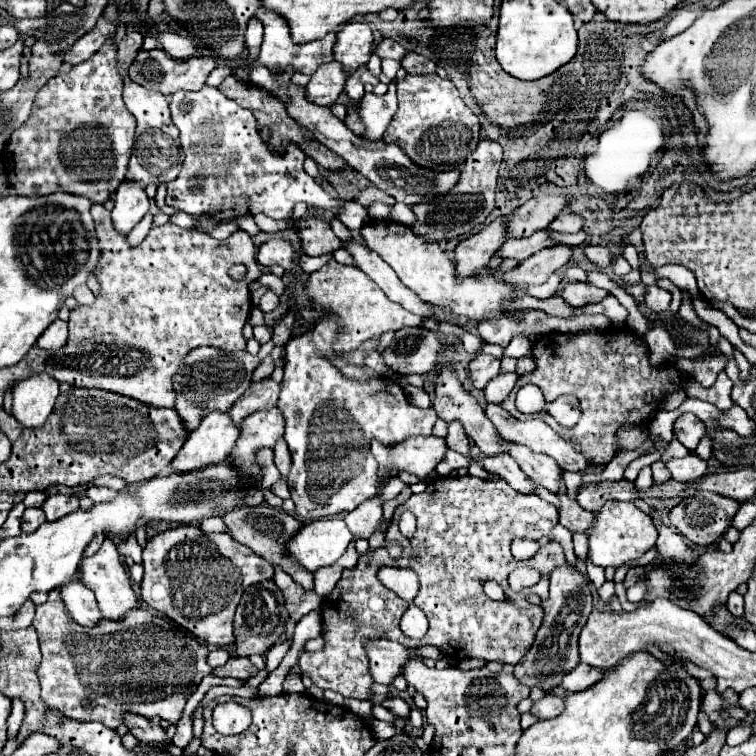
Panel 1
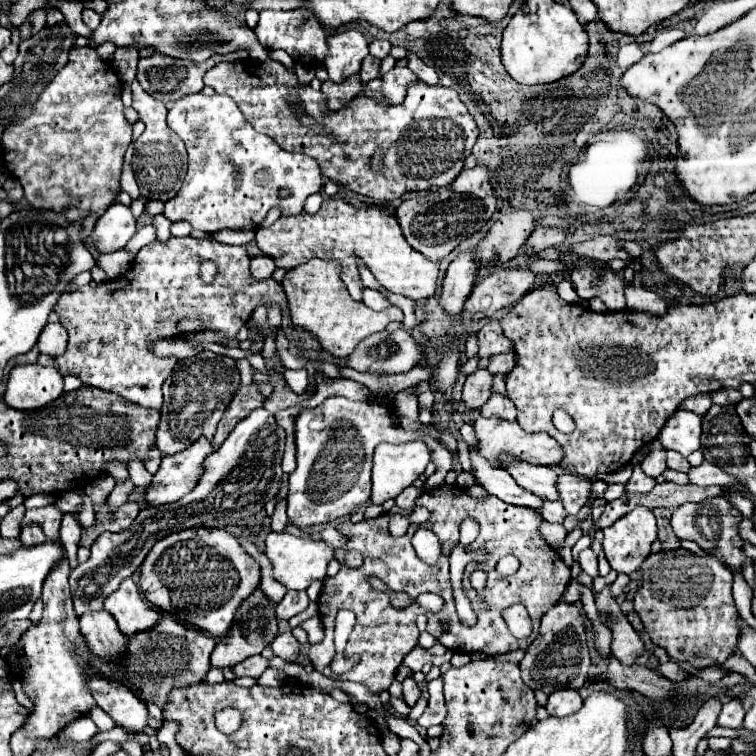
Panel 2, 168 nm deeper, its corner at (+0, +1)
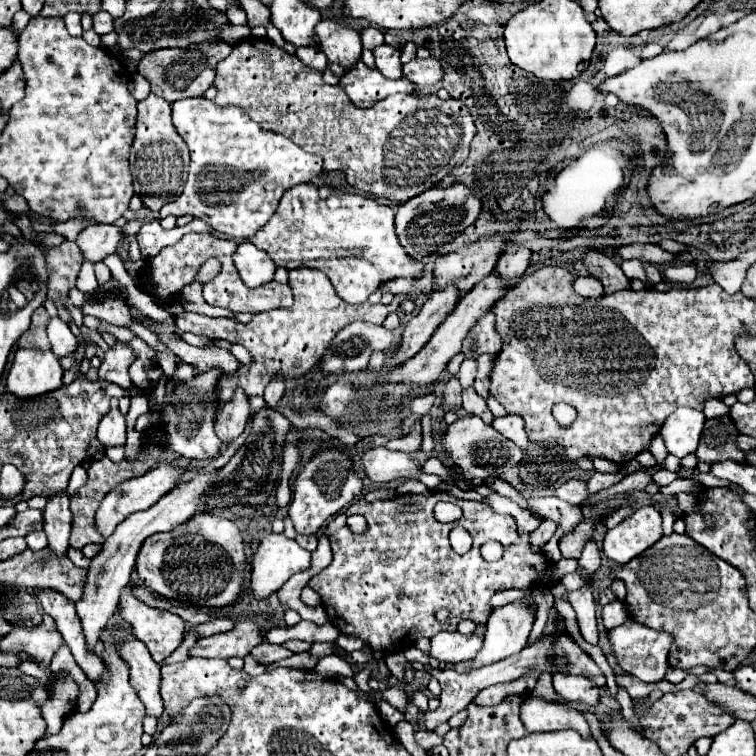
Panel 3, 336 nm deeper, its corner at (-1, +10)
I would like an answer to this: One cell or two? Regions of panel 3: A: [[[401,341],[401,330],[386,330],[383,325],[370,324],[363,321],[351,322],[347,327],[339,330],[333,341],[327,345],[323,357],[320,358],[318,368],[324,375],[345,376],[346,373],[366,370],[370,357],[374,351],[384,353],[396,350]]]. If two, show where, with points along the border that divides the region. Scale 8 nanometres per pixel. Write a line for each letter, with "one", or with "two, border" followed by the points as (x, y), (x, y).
A: one

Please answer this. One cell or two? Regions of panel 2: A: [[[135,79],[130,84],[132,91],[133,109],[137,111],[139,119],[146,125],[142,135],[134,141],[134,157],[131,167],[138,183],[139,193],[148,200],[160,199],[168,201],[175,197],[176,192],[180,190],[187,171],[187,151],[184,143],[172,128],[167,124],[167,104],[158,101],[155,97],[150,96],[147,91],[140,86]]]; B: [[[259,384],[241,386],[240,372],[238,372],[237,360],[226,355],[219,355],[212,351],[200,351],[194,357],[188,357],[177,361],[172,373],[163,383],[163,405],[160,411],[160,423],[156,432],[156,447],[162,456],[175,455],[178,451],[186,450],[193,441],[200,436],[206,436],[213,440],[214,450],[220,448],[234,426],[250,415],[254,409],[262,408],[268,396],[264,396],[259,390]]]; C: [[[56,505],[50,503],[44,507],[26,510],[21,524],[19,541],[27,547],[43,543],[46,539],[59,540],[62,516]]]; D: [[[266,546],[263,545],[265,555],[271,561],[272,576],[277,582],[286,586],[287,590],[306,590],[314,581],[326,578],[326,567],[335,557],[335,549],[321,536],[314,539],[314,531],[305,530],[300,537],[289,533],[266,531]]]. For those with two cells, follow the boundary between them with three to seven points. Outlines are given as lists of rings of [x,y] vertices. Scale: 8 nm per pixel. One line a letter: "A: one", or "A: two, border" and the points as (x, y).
A: one
B: two, border (241, 386), (234, 393), (218, 421), (213, 439)
C: two, border (21, 526), (35, 522), (47, 538)
D: one

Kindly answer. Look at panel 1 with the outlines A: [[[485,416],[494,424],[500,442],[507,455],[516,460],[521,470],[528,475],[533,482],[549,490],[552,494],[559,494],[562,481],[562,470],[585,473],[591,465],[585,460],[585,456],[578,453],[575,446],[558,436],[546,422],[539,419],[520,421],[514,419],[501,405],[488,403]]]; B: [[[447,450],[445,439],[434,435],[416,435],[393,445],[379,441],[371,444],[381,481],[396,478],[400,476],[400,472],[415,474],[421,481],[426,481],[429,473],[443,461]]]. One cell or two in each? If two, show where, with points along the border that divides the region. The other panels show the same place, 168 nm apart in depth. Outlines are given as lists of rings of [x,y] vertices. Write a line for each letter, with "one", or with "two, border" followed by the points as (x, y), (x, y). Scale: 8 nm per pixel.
A: two, border (500, 438), (508, 442), (520, 443), (531, 451), (549, 455), (563, 468)
B: one

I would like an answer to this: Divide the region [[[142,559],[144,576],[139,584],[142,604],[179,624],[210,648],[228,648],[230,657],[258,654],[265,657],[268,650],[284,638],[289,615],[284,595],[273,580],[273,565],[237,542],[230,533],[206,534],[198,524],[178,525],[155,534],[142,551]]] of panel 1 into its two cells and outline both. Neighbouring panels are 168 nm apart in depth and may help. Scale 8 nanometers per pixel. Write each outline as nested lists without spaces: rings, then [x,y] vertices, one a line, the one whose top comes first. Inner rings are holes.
[[[198,524],[178,525],[172,529],[155,534],[147,542],[142,551],[144,576],[141,586],[142,604],[161,613],[169,621],[179,624],[179,627],[191,632],[198,641],[210,648],[232,648],[235,642],[233,633],[234,613],[242,594],[253,584],[259,584],[273,579],[273,565],[263,560],[253,550],[243,546],[230,533],[206,534]]]
[[[273,579],[246,588],[234,613],[235,642],[230,648],[230,657],[249,657],[258,654],[265,657],[268,650],[284,638],[288,618],[284,595]]]

